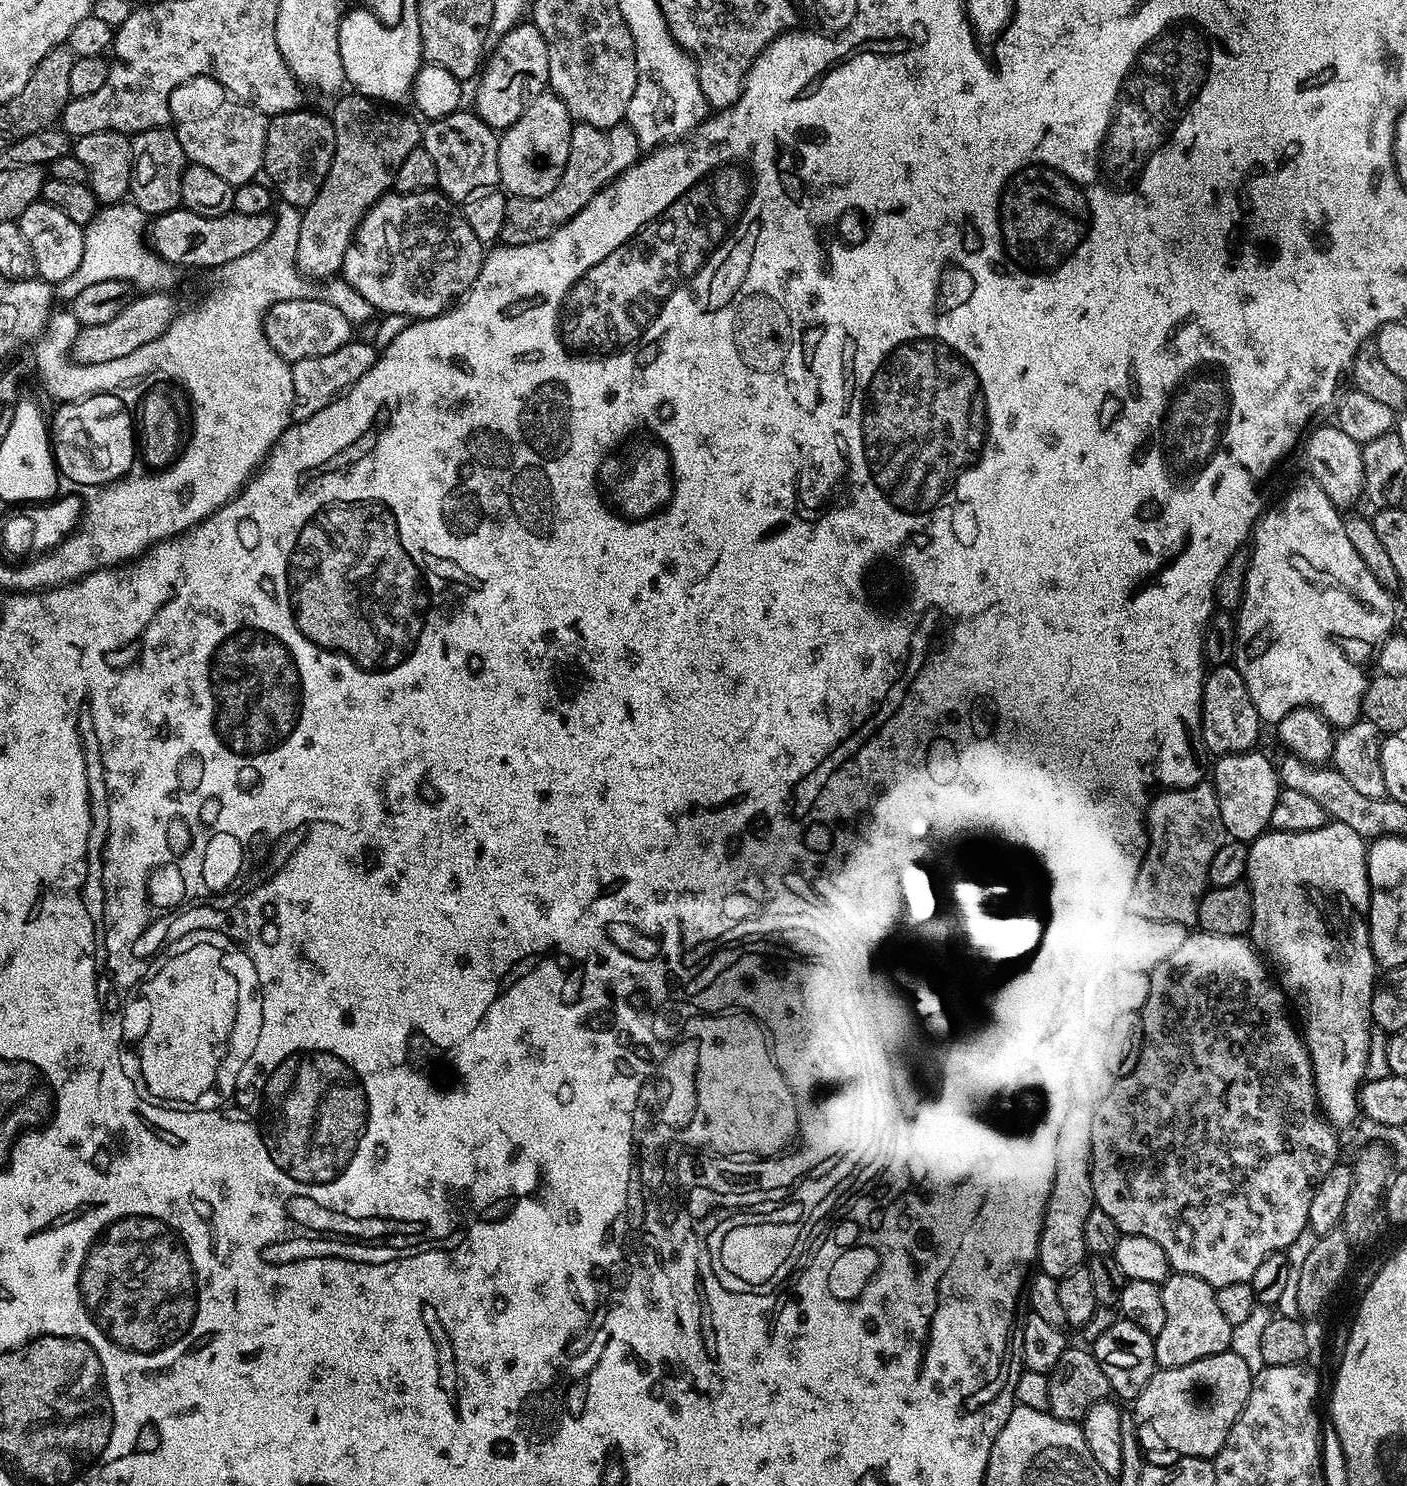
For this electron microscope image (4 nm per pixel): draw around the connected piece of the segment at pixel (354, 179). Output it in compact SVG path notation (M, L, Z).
M359 94L351 95L341 95L341 100L333 106L332 112L330 111L336 135L334 158L314 202L310 202L307 208L303 209L300 219L296 266L302 275L313 282L327 281L343 269L344 255L352 244L356 228L362 222L362 218L372 209L374 202L381 200L384 193L395 185L398 166L402 166L406 154L410 154L410 150L419 148L422 144L422 124L415 115L412 117L404 112L396 112L400 110L393 110L383 103Z

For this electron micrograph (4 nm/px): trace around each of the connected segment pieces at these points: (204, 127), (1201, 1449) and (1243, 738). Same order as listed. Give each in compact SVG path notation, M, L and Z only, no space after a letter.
M195 76L178 85L170 94L168 115L191 163L206 166L233 186L253 183L261 175L269 117L233 98L214 78Z
M1234 1351L1214 1354L1177 1368L1160 1368L1134 1402L1136 1438L1148 1452L1173 1452L1173 1457L1215 1458L1234 1422L1248 1405L1254 1373Z
M1231 663L1213 667L1207 673L1204 681L1204 702L1202 705L1202 729L1204 728L1204 740L1212 748L1217 748L1217 753L1250 752L1257 747L1260 740L1260 724L1262 718L1256 709L1256 702L1252 700L1248 692L1248 685L1244 683L1239 667Z

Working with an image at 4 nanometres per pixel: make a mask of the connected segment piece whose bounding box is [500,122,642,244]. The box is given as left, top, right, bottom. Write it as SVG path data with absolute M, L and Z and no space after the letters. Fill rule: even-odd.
M577 123L572 129L570 138L570 158L566 158L566 166L562 170L562 178L558 178L558 186L554 186L550 194L538 198L509 199L506 206L506 222L502 222L500 240L506 244L529 244L546 238L554 229L561 228L570 218L574 218L574 214L578 214L578 210L585 208L590 198L594 198L594 194L598 194L607 184L619 178L631 164L641 159L641 156L642 149L638 138L627 123L618 123L613 128L595 128L589 124Z

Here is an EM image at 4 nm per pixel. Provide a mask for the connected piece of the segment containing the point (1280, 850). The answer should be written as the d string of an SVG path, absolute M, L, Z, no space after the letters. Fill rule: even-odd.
M1329 822L1309 832L1265 831L1253 840L1248 852L1248 884L1256 903L1250 938L1264 946L1271 963L1283 971L1280 980L1287 991L1300 995L1304 1007L1302 1034L1313 1059L1319 1099L1336 1126L1346 1126L1359 1115L1359 1089L1365 1079L1370 1034L1374 1032L1372 996L1378 987L1378 961L1372 952L1369 849L1364 837L1350 826Z

